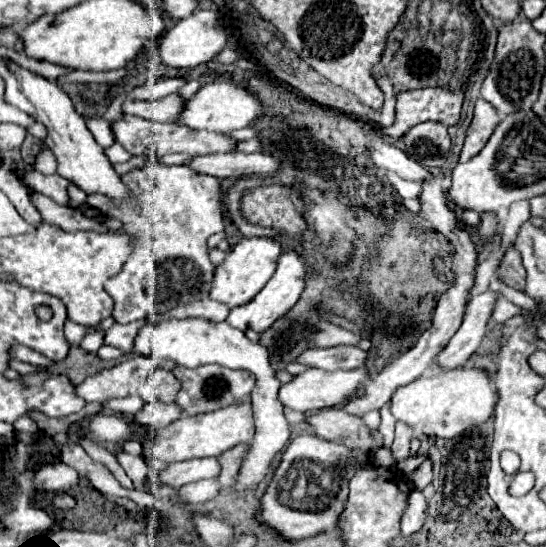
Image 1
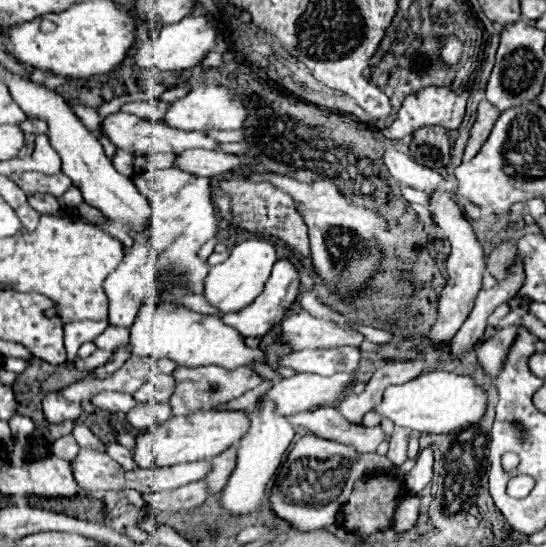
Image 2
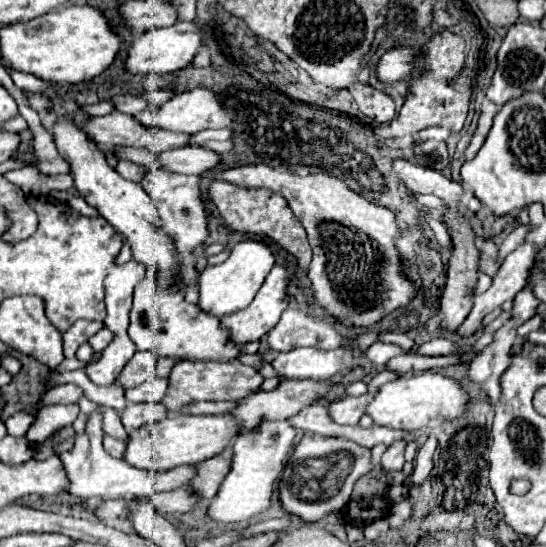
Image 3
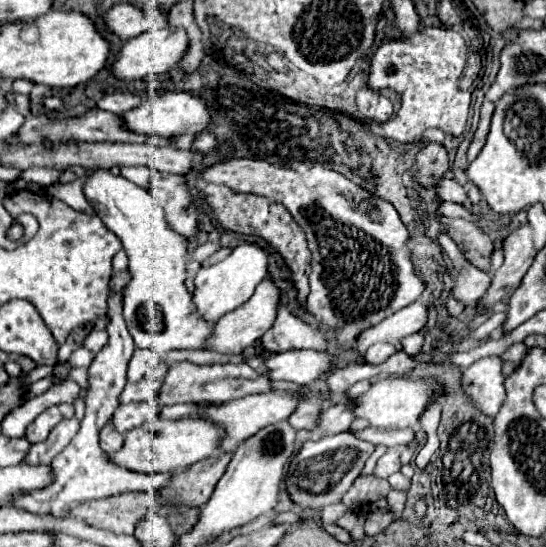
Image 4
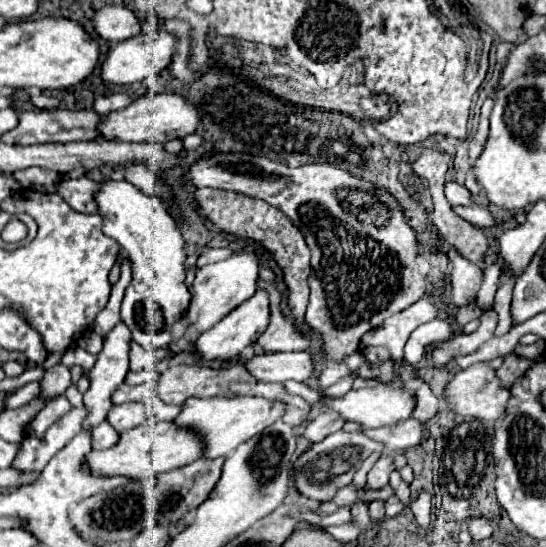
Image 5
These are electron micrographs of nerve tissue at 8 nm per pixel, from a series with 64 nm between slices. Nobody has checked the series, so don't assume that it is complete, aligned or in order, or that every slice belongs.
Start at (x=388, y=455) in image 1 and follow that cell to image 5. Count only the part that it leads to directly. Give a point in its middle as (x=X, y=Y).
(x=326, y=467)

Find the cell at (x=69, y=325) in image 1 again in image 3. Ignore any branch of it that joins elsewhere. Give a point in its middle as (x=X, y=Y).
(x=82, y=332)

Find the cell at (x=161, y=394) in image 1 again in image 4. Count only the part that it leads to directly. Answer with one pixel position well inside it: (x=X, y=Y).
(x=142, y=391)

